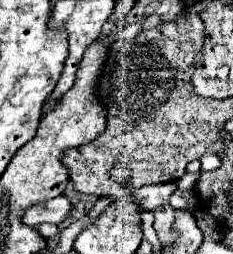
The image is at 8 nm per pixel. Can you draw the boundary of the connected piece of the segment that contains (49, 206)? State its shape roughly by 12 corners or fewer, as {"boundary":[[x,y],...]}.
{"boundary":[[64,195],[30,205],[22,223],[60,223],[72,205]]}

